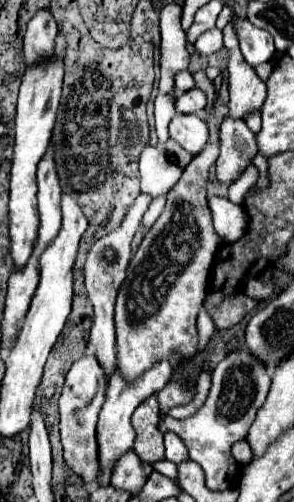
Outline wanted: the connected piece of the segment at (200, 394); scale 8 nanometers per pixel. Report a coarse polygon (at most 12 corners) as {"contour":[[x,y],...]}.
{"contour":[[202,371],[196,381],[196,411],[204,405],[210,385],[210,373]]}

